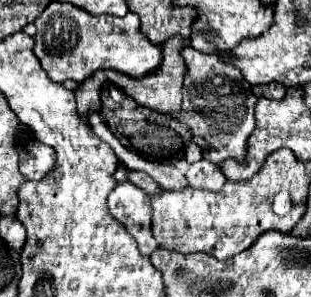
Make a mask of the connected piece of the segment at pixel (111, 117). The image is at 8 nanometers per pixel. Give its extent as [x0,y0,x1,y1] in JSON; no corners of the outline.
[102,85,192,163]

